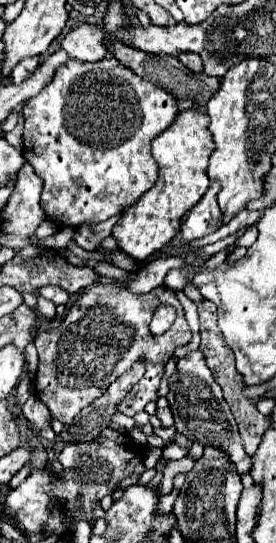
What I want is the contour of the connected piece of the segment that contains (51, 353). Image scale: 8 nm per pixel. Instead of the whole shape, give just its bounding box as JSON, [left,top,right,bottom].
[34,284,192,424]

